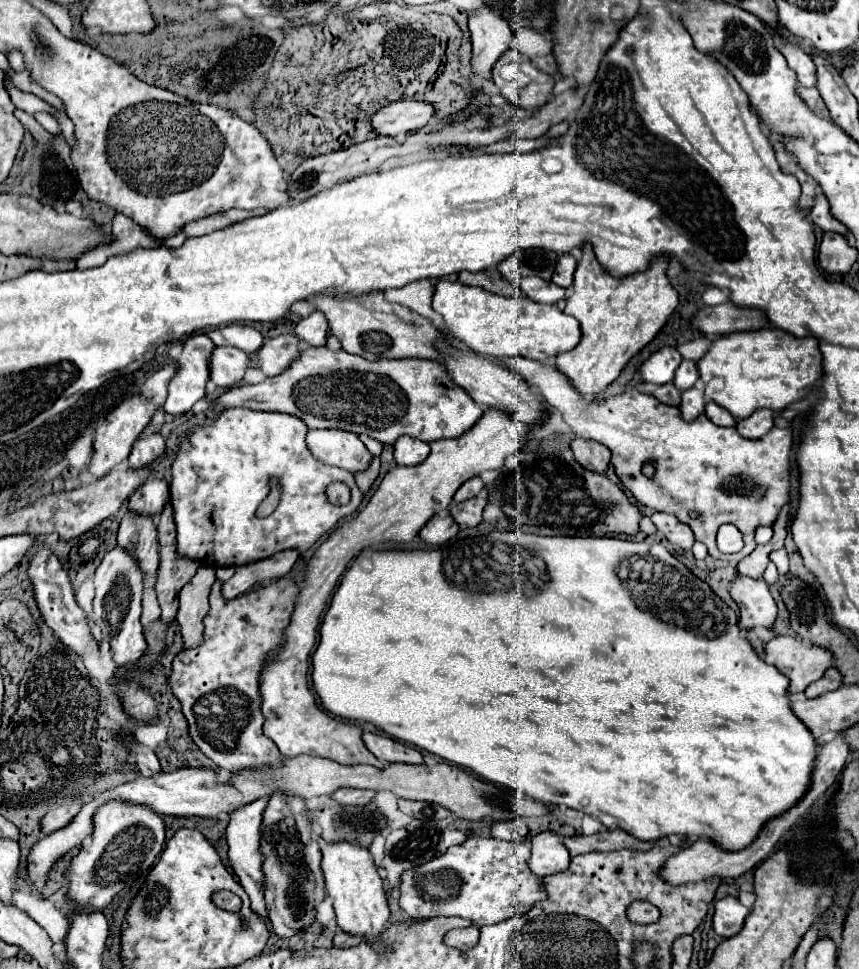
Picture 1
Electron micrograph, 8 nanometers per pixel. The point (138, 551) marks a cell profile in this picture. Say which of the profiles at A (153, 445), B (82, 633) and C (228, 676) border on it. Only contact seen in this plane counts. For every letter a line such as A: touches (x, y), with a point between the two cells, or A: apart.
A: apart
B: apart
C: apart

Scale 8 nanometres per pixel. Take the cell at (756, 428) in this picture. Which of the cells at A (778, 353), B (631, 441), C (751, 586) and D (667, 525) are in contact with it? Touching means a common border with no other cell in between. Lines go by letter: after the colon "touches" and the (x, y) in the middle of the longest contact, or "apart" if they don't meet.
A: touches (755, 410)
B: touches (752, 438)
C: apart
D: apart

